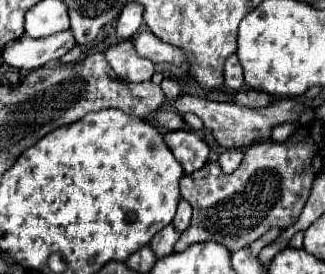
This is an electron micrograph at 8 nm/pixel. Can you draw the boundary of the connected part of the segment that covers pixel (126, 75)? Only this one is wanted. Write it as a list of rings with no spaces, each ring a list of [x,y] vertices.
[[[119,42],[111,46],[105,52],[105,58],[111,64],[111,68],[117,72],[117,76],[129,82],[149,82],[155,72],[153,62],[139,56],[131,42]]]

